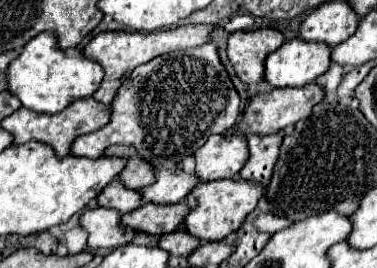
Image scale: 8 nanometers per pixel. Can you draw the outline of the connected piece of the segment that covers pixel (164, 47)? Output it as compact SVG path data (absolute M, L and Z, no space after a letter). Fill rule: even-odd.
M183 25L177 29L169 29L169 31L151 31L151 33L143 33L143 31L107 31L107 33L99 33L97 37L93 37L89 41L89 45L85 47L85 57L95 59L97 63L101 63L101 67L105 69L105 79L101 83L101 87L97 89L97 93L93 95L97 101L101 103L111 103L115 99L115 93L119 91L119 85L123 83L123 77L127 73L131 73L131 69L177 49L189 49L189 47L199 47L203 43L209 41L209 35L213 31L213 25Z

